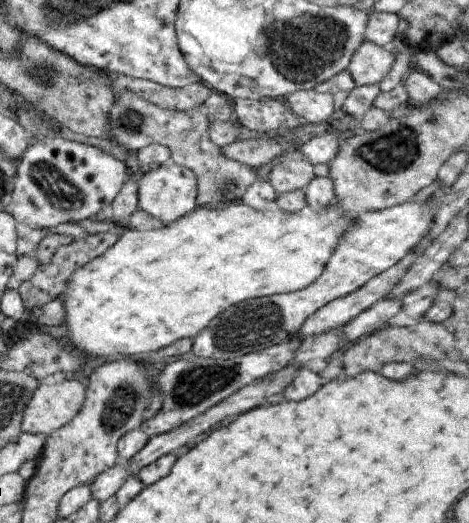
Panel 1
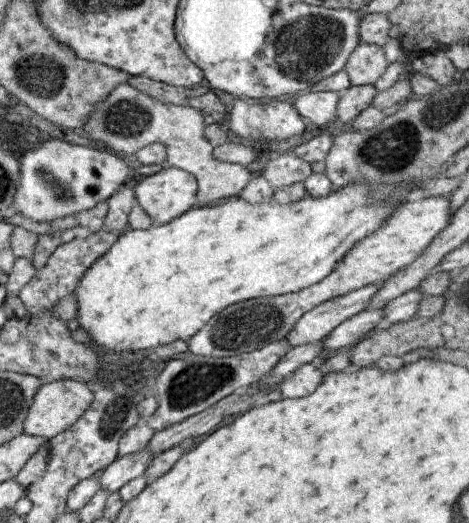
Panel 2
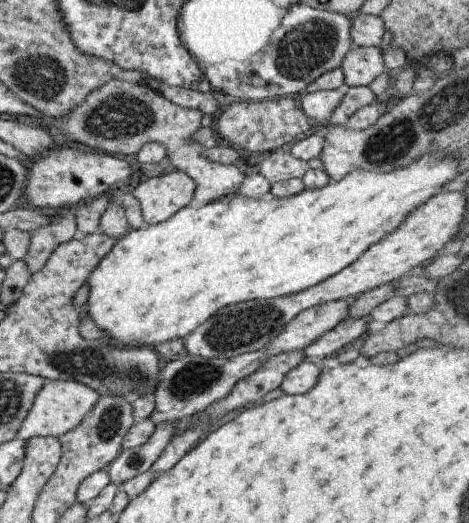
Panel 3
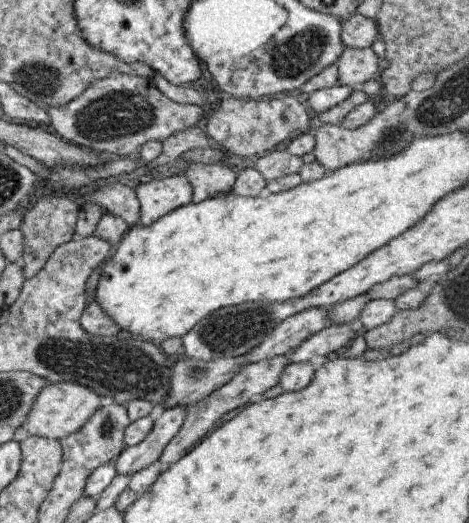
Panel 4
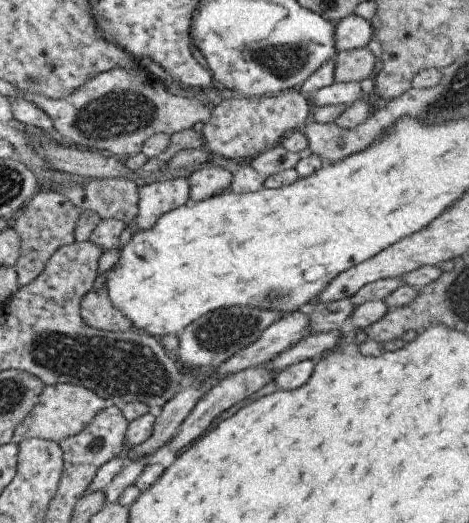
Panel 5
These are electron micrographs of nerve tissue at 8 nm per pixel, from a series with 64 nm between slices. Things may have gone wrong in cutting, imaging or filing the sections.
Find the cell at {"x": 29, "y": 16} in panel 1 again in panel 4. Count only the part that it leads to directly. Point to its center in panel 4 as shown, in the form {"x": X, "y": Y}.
{"x": 132, "y": 3}

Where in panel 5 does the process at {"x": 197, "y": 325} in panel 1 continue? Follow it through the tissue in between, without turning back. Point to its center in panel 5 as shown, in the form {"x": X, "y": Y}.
{"x": 275, "y": 250}

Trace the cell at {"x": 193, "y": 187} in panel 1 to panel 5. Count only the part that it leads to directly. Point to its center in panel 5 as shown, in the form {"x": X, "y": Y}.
{"x": 156, "y": 199}

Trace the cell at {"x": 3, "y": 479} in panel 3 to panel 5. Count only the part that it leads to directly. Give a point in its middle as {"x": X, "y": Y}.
{"x": 1, "y": 466}

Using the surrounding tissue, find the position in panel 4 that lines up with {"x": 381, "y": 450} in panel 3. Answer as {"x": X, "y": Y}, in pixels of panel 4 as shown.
{"x": 381, "y": 450}

